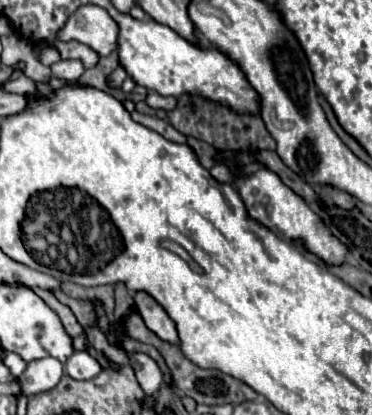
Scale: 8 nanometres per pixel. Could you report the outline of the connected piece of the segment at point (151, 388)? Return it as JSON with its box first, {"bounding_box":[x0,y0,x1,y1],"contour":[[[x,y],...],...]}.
{"bounding_box":[130,354,162,398],"contour":[[[132,354],[130,362],[132,362],[134,370],[136,370],[136,378],[138,378],[146,398],[156,396],[158,388],[162,386],[162,372],[156,366],[156,362],[146,354]]]}

